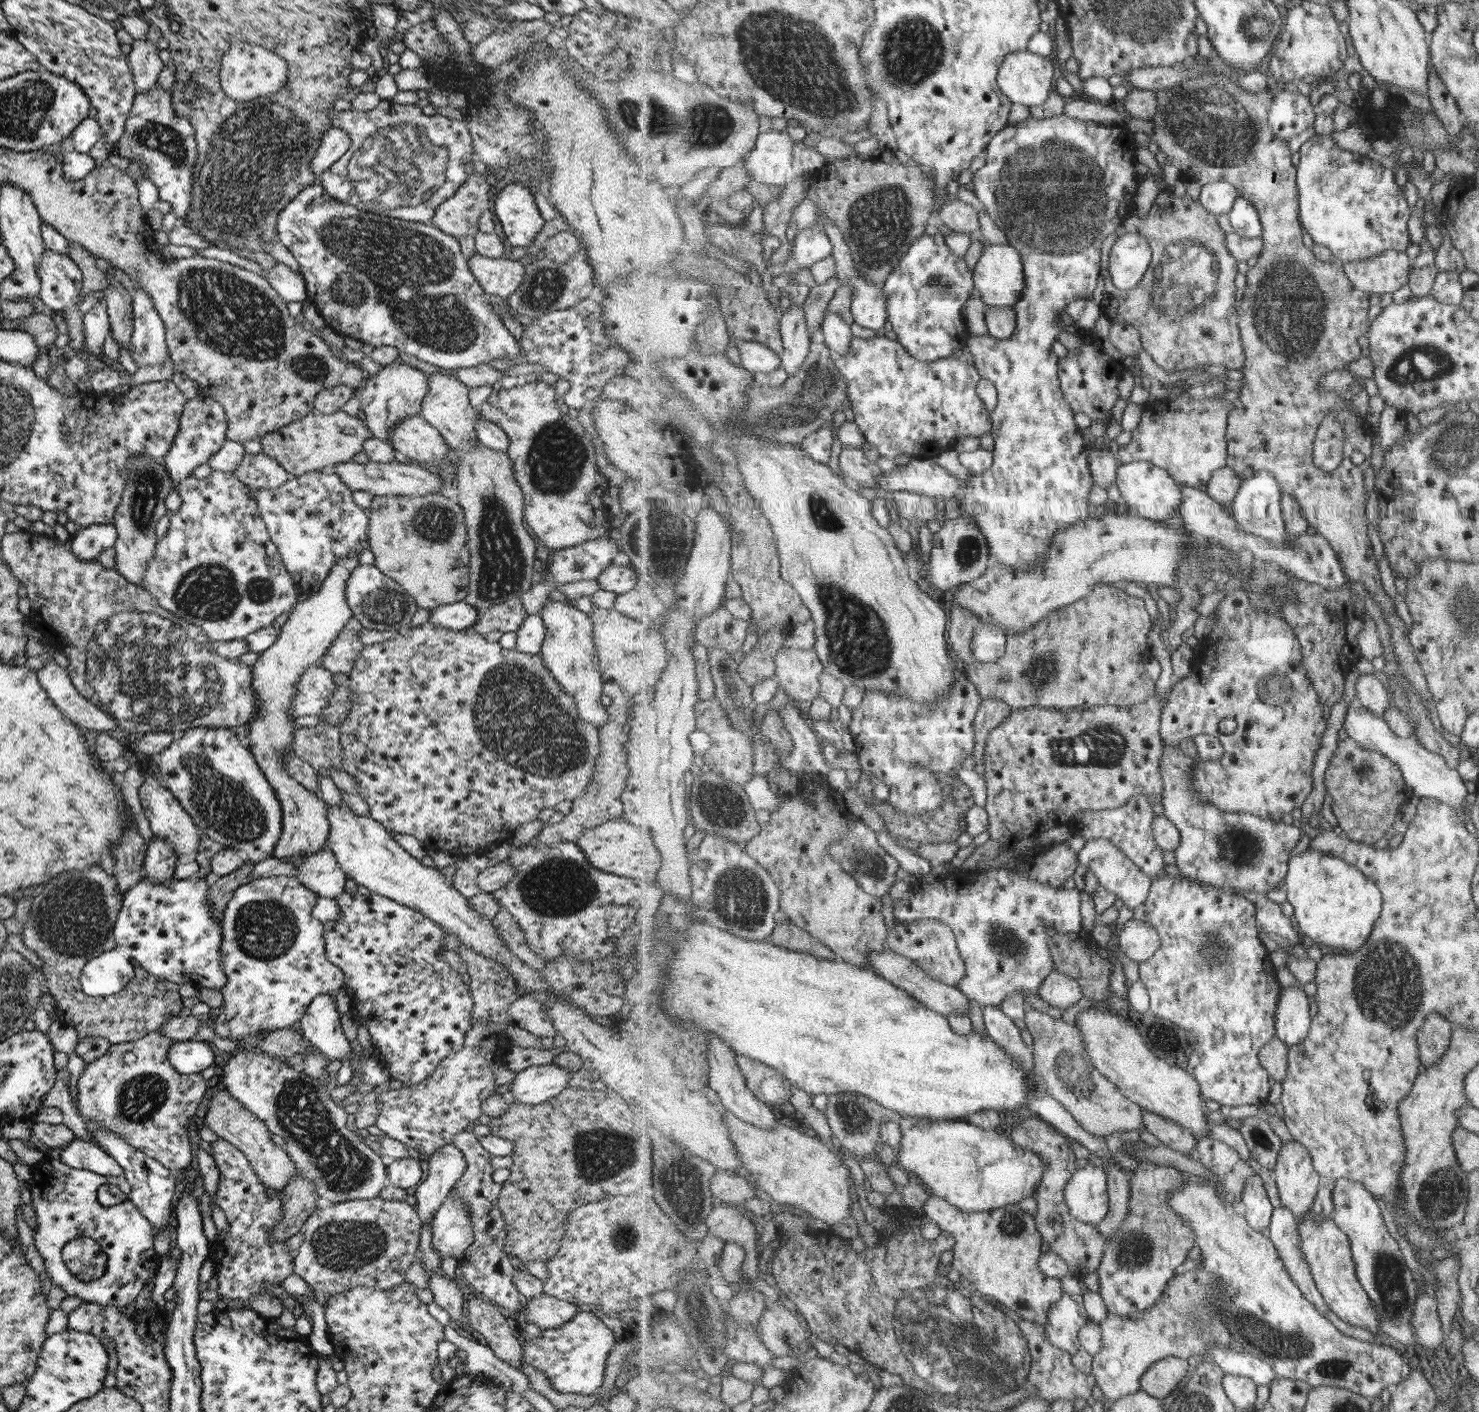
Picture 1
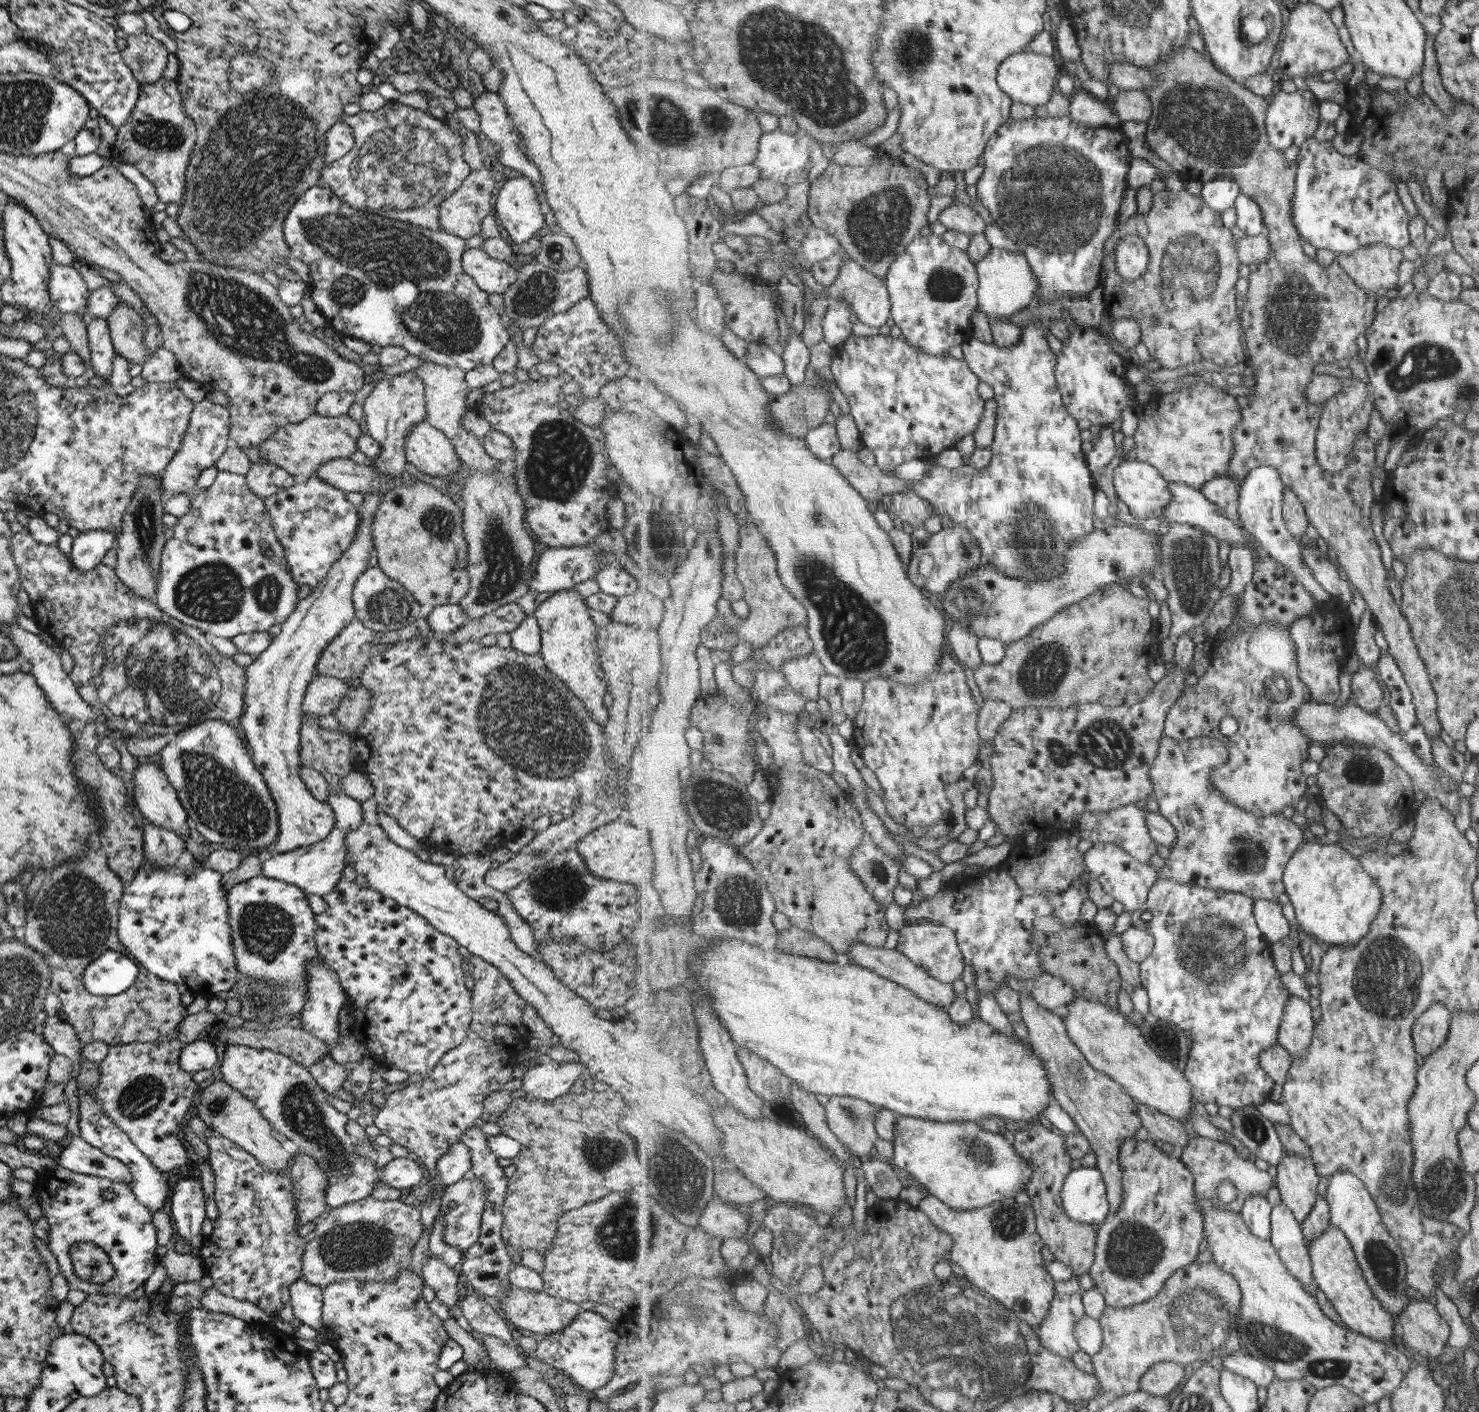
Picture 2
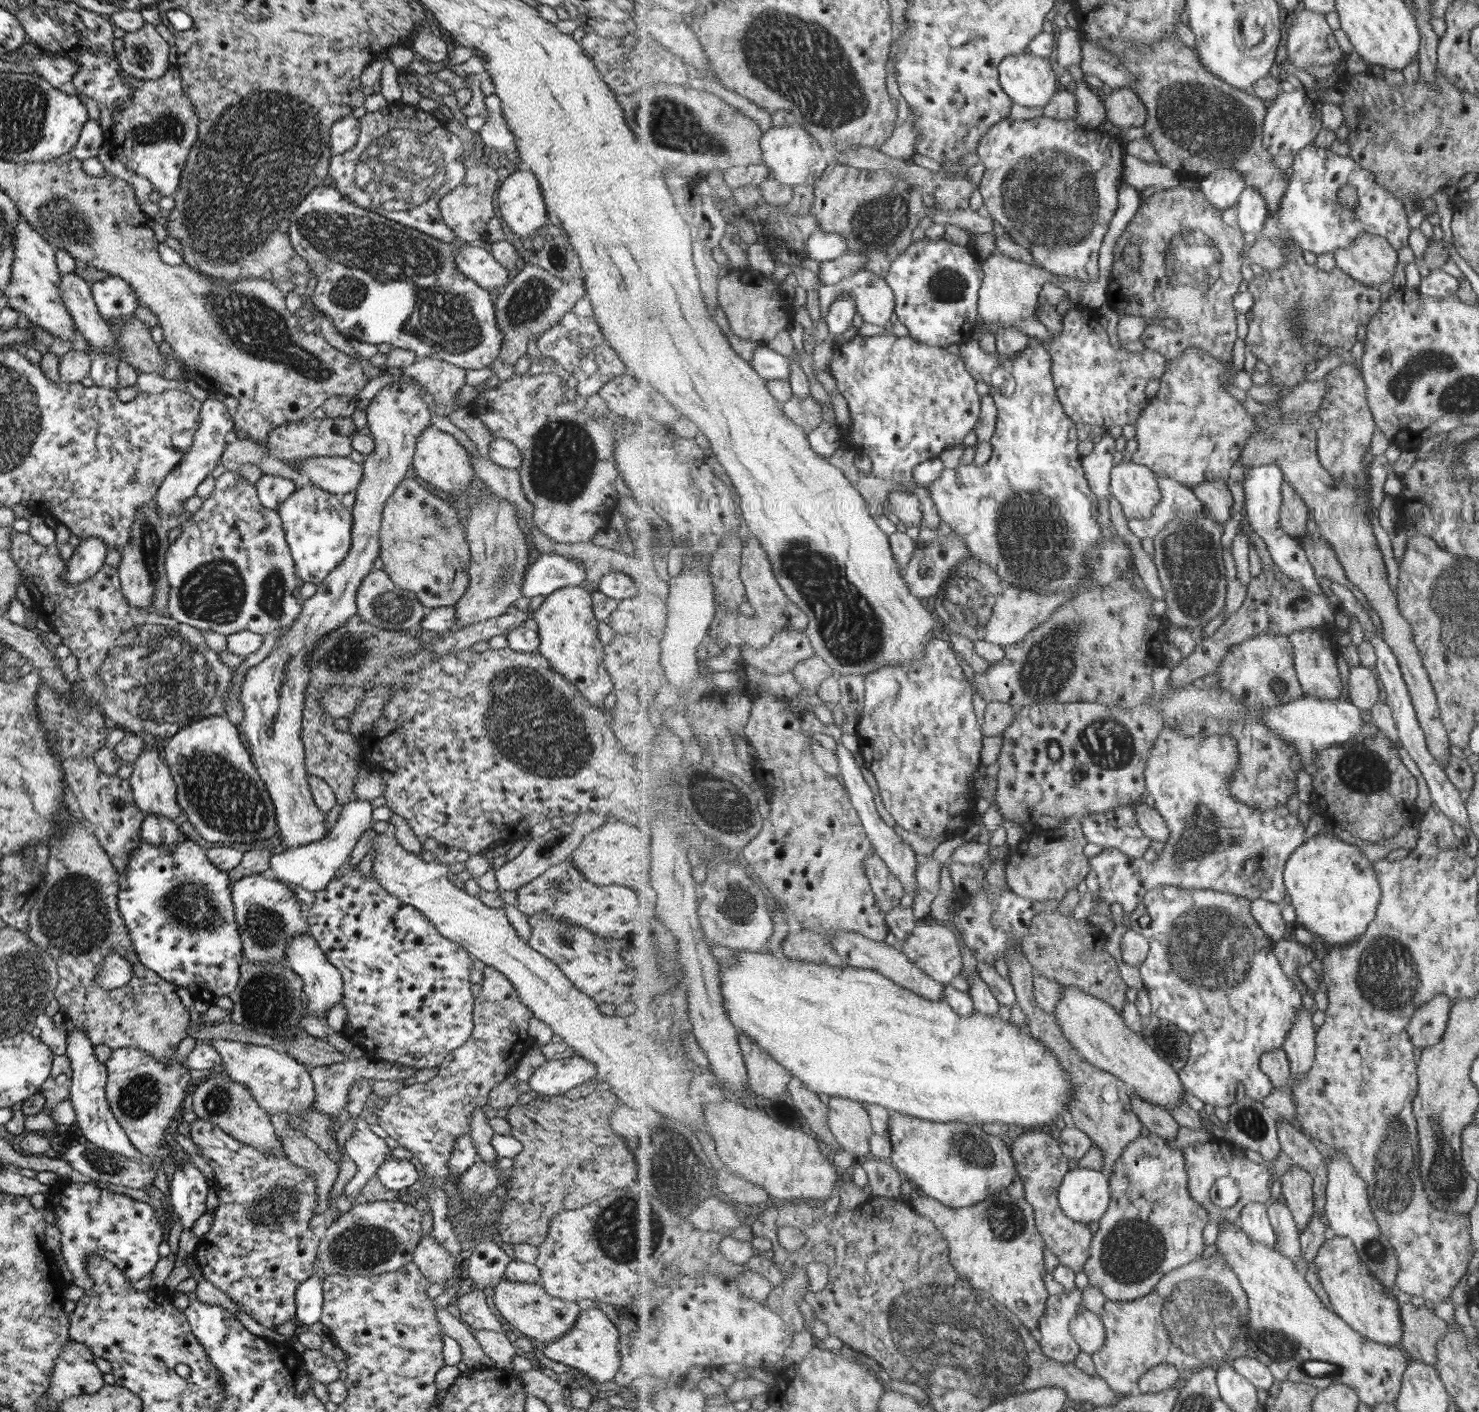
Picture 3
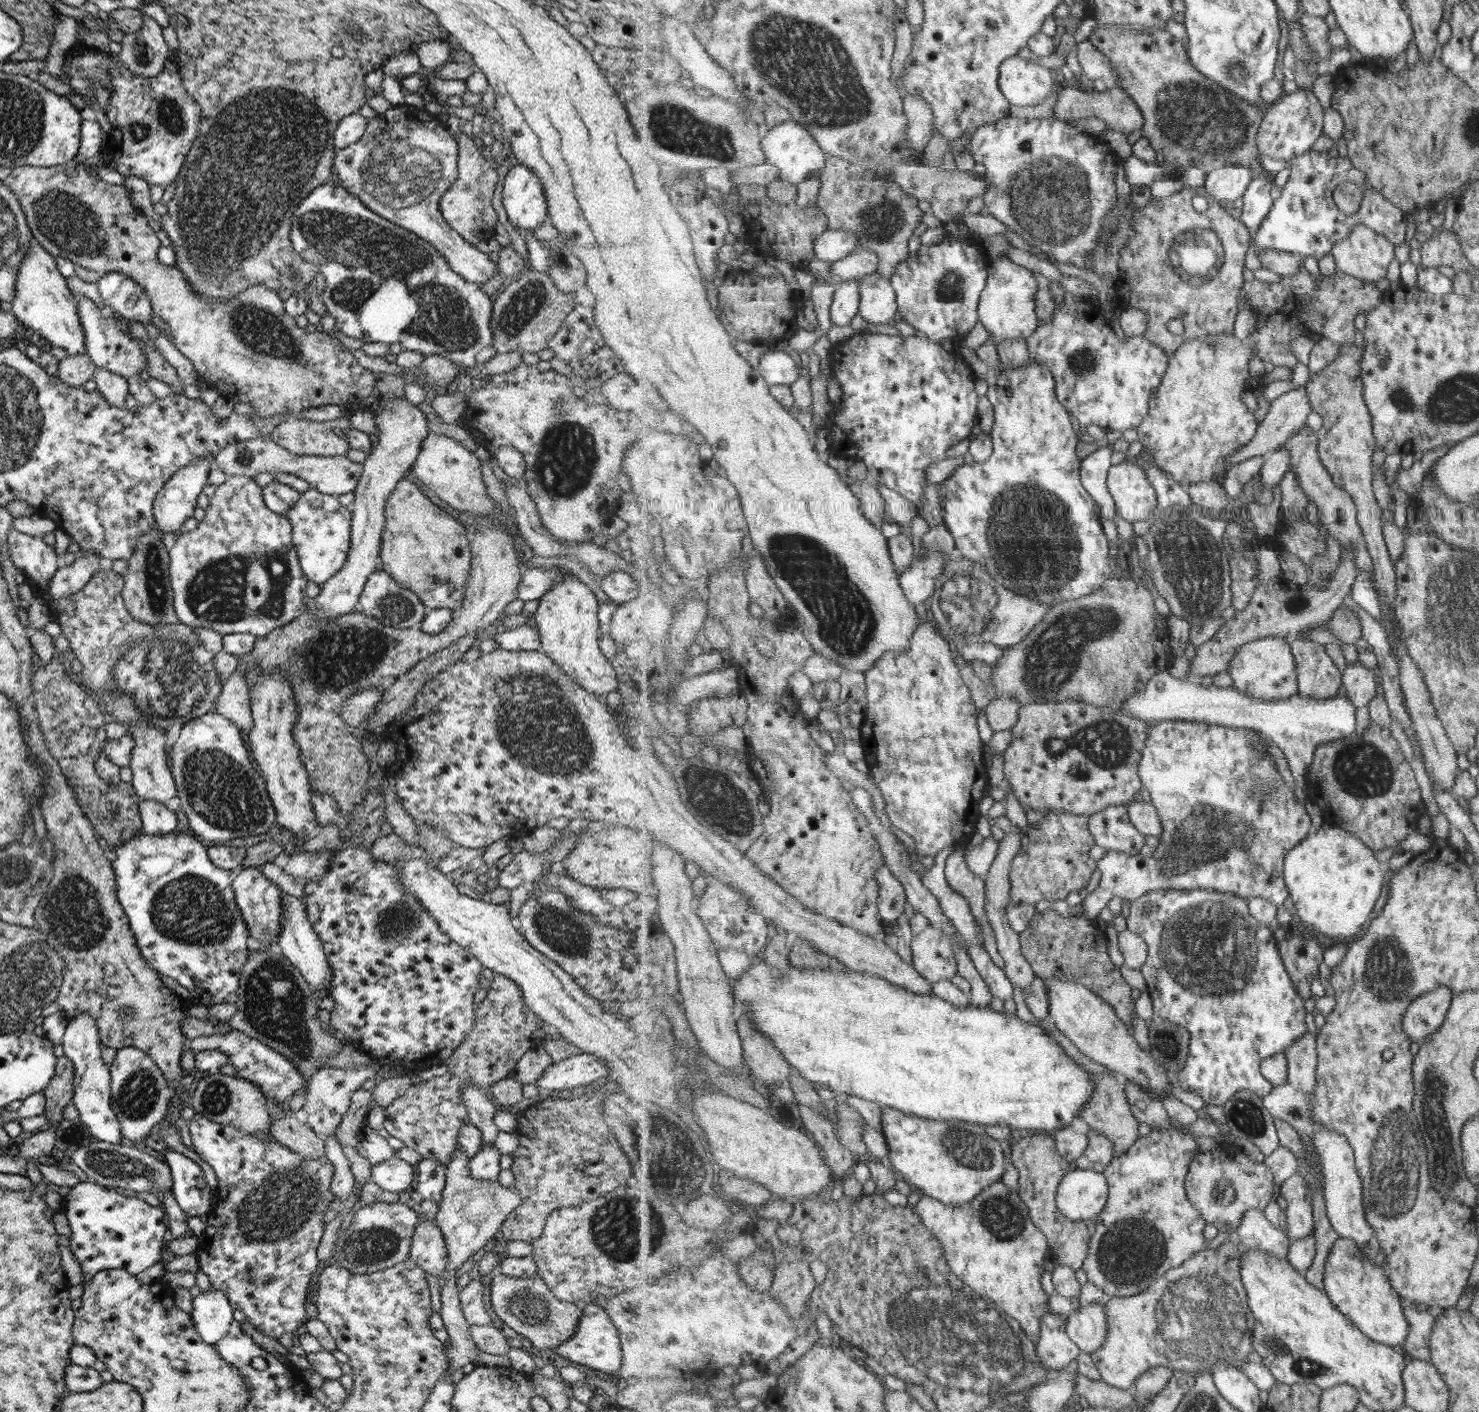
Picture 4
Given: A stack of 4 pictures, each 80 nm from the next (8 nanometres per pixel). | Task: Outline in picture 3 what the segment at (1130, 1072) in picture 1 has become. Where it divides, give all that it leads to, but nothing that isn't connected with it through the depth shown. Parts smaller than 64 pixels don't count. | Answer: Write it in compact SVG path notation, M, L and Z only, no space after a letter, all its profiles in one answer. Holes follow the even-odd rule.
M1066 985L1062 990L1061 998L1057 1003L1056 1009L1050 1015L1053 1021L1060 1024L1064 1036L1077 1048L1077 1051L1091 1065L1100 1068L1104 1072L1117 1076L1125 1083L1131 1092L1134 1092L1141 1099L1152 1102L1161 1108L1165 1108L1171 1114L1177 1106L1183 1104L1183 1095L1187 1093L1185 1085L1181 1083L1180 1072L1175 1072L1175 1067L1161 1060L1155 1050L1145 1042L1141 1034L1131 1030L1127 1026L1126 1019L1111 1003L1103 999L1087 994L1081 987Z

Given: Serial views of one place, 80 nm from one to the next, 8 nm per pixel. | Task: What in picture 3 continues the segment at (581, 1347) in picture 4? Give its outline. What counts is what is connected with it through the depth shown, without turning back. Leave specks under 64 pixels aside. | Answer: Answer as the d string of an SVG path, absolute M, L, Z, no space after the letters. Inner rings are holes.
M590 1308L581 1310L573 1326L559 1338L549 1344L540 1345L541 1352L551 1361L561 1362L575 1368L580 1374L594 1380L598 1387L604 1387L605 1382L613 1378L620 1367L620 1354L617 1350L619 1334L612 1321L602 1310Z

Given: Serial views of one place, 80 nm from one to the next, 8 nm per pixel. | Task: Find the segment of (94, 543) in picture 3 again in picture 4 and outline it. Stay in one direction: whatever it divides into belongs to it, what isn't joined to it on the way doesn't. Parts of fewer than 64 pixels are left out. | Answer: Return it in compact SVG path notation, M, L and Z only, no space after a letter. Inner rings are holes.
M74 550L77 557L73 560L73 563L70 566L59 564L55 574L51 576L51 584L47 585L47 597L49 599L59 599L75 595L98 572L98 554L88 552L88 550Z

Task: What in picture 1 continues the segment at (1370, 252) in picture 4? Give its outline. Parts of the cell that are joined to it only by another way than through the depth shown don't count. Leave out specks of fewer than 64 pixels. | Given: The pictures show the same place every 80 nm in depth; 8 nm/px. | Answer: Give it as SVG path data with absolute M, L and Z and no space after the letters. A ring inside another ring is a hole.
M1384 250L1364 262L1343 263L1350 281L1369 294L1392 293L1410 282L1411 260L1400 250Z

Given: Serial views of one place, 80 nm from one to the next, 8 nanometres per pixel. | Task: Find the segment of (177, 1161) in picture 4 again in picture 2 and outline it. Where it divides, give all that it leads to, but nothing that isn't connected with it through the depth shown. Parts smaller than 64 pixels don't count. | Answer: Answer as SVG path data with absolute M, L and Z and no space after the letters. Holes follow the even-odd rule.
M188 1175L177 1180L169 1197L169 1212L175 1223L175 1230L192 1249L189 1254L199 1257L203 1236L199 1233L201 1223L206 1220L205 1202L200 1182Z

